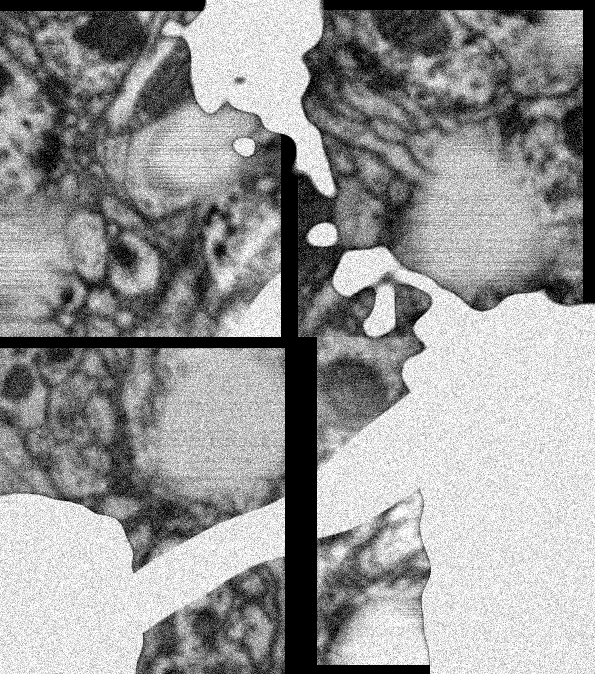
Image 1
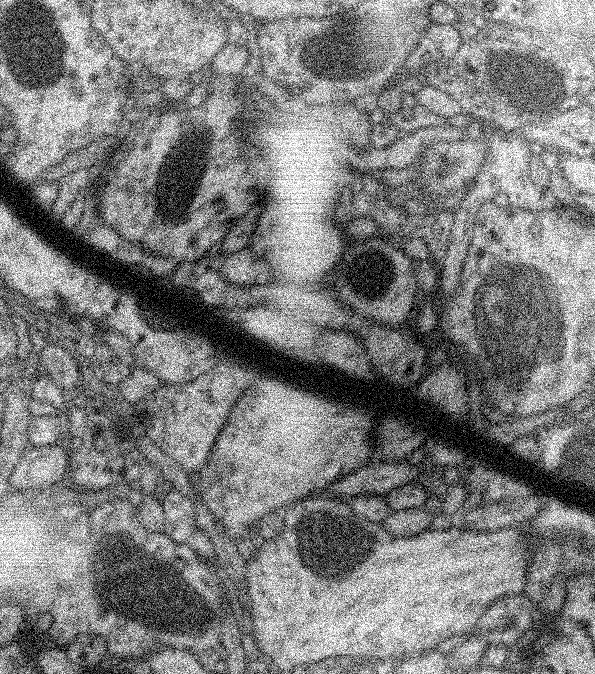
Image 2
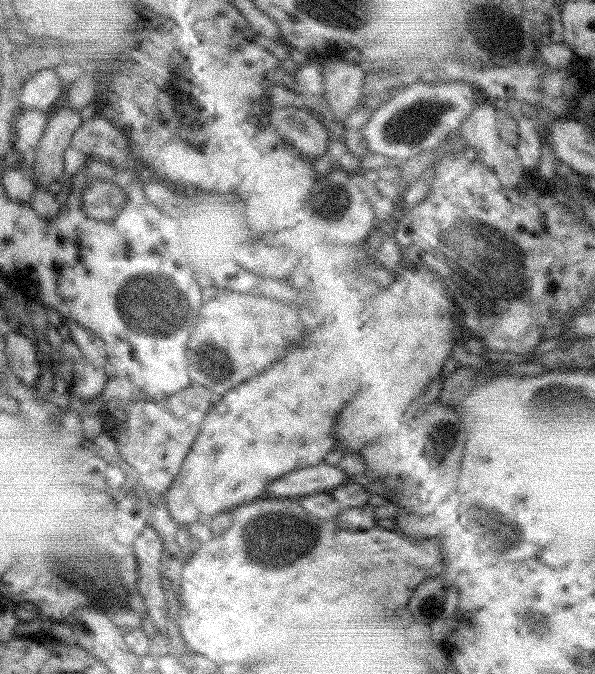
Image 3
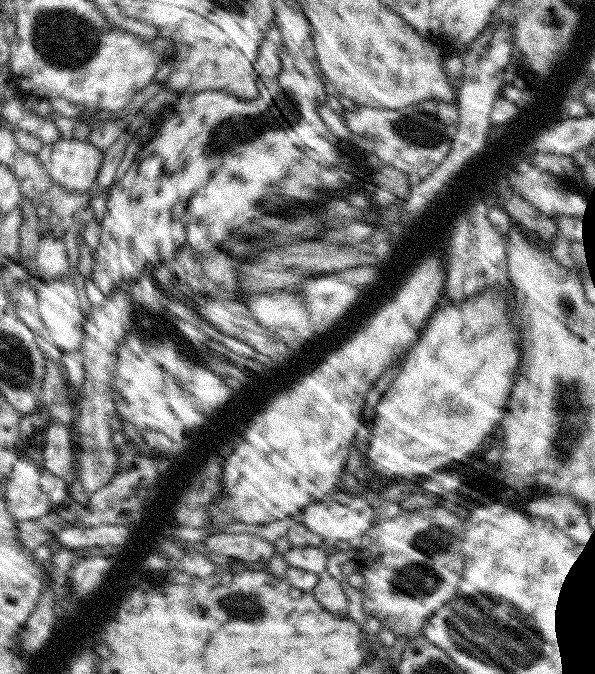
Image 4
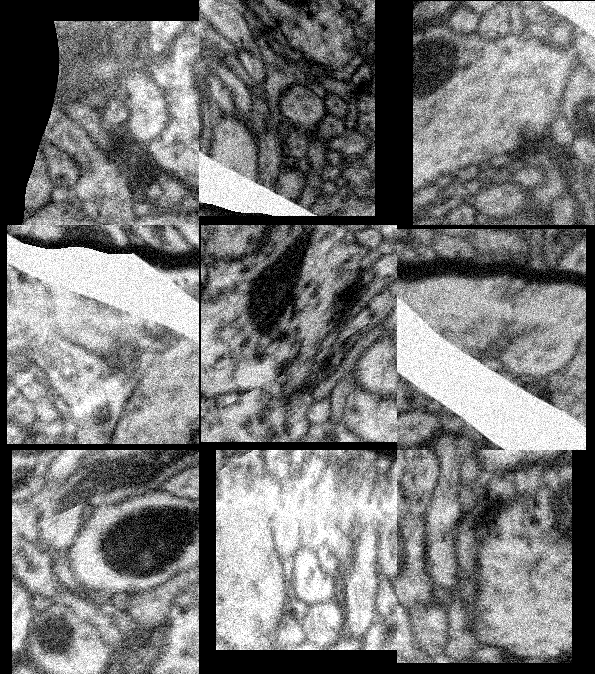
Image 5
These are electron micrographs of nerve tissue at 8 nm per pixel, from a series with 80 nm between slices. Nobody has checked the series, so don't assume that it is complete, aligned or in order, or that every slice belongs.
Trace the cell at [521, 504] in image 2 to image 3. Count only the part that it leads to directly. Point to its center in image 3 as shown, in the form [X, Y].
[418, 527]

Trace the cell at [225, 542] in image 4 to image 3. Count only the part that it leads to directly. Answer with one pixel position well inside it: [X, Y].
[317, 479]

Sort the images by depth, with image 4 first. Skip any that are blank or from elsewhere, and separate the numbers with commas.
4, 1, 5, 3, 2

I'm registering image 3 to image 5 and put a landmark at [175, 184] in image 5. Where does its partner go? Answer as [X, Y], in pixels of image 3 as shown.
[28, 615]

